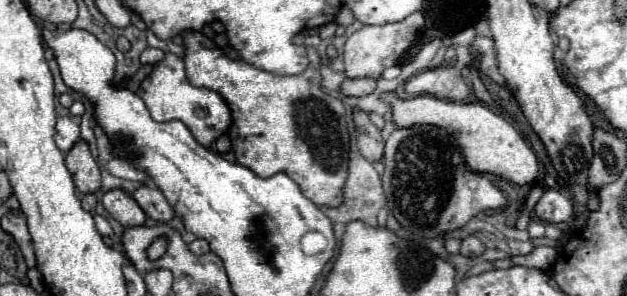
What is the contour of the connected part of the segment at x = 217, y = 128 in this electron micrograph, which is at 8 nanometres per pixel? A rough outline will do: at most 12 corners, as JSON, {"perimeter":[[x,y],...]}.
{"perimeter":[[166,54],[136,94],[156,122],[180,120],[206,148],[232,122],[212,90]]}

